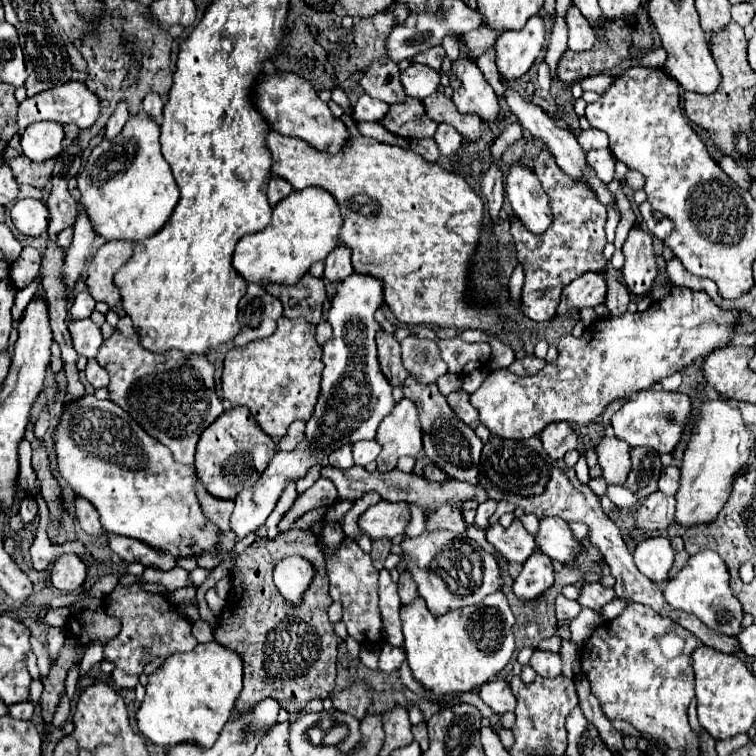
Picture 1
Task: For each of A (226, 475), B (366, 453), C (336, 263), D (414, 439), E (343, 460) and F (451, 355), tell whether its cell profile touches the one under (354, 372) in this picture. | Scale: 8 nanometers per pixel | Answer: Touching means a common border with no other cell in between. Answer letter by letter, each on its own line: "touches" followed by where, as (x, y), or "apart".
A: touches (257, 479)
B: touches (363, 439)
C: touches (344, 278)
D: touches (383, 419)
E: touches (339, 447)
F: apart

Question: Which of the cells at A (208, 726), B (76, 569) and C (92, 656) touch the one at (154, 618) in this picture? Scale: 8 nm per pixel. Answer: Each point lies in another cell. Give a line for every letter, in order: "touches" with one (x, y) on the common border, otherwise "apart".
A: touches (182, 651)
B: apart
C: touches (102, 652)

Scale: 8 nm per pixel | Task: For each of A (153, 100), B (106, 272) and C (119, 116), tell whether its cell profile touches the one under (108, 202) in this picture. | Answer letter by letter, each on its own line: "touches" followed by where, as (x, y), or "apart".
A: touches (152, 117)
B: touches (120, 239)
C: touches (119, 131)

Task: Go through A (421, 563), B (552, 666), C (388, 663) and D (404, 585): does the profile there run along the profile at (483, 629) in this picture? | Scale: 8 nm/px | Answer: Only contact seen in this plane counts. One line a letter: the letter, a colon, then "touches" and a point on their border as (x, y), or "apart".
A: touches (455, 609)
B: apart
C: touches (405, 653)
D: touches (410, 601)

